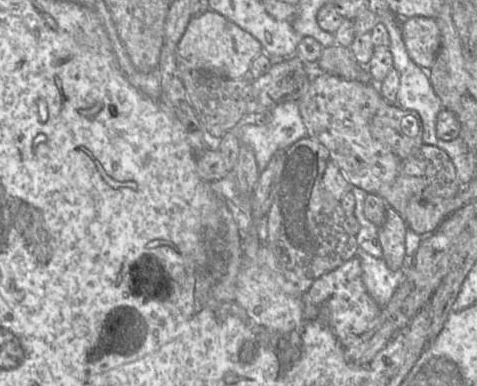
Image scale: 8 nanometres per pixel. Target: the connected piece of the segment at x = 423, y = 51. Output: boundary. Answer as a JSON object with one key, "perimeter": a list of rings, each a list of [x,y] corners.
{"perimeter":[[[422,16],[401,19],[401,34],[411,60],[428,70],[441,46],[441,34],[436,19]]]}

